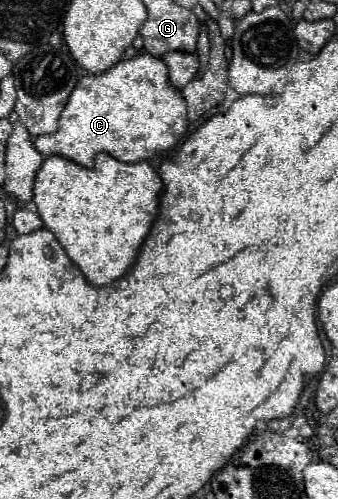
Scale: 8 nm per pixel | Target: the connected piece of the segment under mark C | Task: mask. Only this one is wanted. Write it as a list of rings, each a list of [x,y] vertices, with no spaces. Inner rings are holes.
[[[139,55],[135,59],[119,61],[113,67],[99,71],[99,73],[87,73],[71,91],[65,109],[59,117],[59,127],[53,133],[37,135],[35,147],[41,151],[41,155],[59,155],[75,161],[83,167],[95,167],[95,155],[107,153],[119,161],[145,161],[155,157],[157,153],[163,153],[173,149],[183,138],[187,127],[187,103],[175,91],[167,81],[167,67],[161,63],[161,59],[151,55]]]

